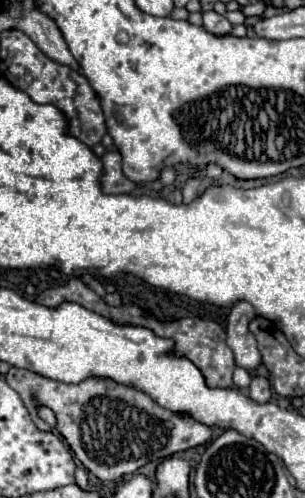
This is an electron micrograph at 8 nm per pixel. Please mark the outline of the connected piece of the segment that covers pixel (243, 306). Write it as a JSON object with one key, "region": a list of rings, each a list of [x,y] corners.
{"region":[[[238,302],[232,306],[232,312],[226,322],[226,344],[234,352],[236,366],[244,370],[254,370],[262,364],[262,354],[258,352],[256,340],[248,330],[248,324],[254,316],[256,314],[252,304]]]}

